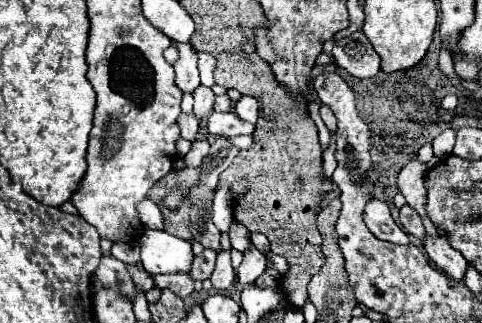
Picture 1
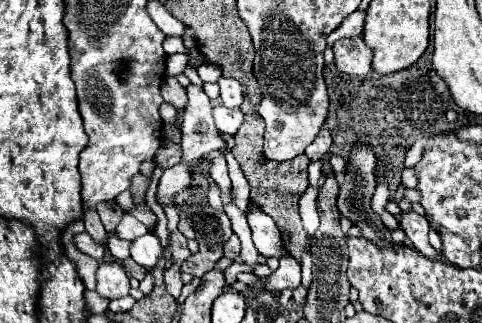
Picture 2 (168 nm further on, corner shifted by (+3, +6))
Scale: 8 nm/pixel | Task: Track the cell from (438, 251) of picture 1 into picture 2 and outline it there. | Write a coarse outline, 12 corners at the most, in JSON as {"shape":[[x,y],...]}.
{"shape":[[401,212],[397,222],[417,252],[435,260],[427,238],[429,224],[417,212]]}

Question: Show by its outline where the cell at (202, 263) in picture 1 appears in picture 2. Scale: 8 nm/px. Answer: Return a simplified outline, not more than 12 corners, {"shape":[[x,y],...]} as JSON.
{"shape":[[193,186],[175,194],[175,208],[195,216],[199,252],[183,260],[181,272],[201,278],[213,270],[231,238],[223,210],[209,206]]}

